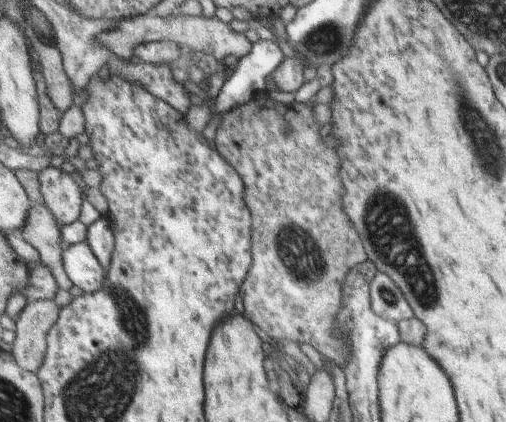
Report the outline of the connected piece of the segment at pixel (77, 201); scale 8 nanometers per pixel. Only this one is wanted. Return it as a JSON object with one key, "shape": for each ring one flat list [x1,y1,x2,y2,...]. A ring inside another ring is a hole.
{"shape":[[47,167,40,173,40,191,44,196,45,206,50,208,58,225,70,225,80,218,82,192,74,178,61,168]]}

